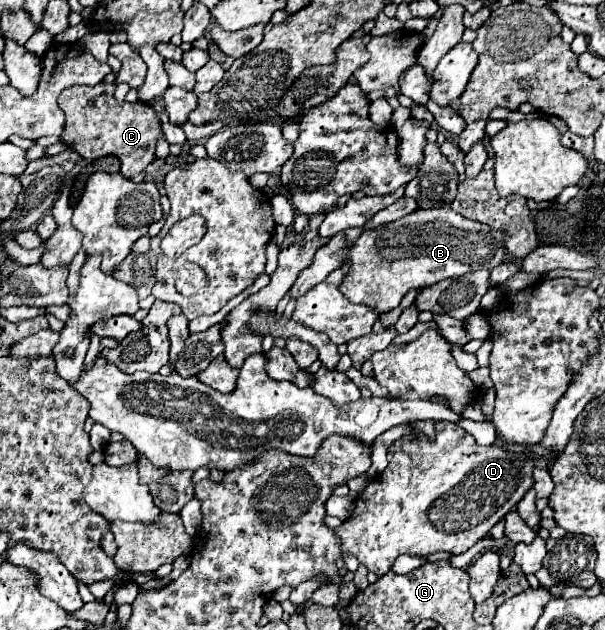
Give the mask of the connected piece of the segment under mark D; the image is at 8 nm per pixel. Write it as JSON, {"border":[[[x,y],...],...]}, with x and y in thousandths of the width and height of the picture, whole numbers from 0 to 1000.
{"border":[[[722,670],[719,702],[709,702],[706,695],[666,692],[663,698],[643,708],[640,730],[643,740],[633,746],[633,752],[610,765],[610,771],[590,790],[583,816],[557,838],[567,876],[587,879],[590,889],[623,914],[640,911],[653,886],[663,879],[706,883],[726,873],[765,879],[769,873],[775,873],[785,860],[802,854],[805,844],[838,813],[845,813],[861,797],[871,778],[881,775],[884,762],[878,743],[888,740],[907,746],[921,730],[921,721],[911,721],[894,705],[878,705],[861,721],[831,714],[818,705],[792,708],[785,695],[775,686],[769,686],[759,673]]]}

